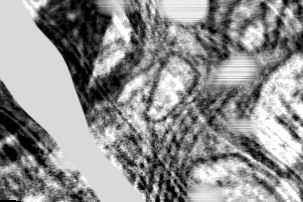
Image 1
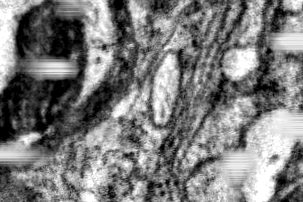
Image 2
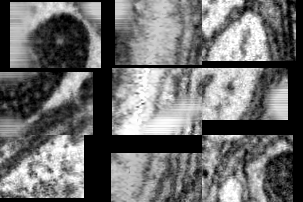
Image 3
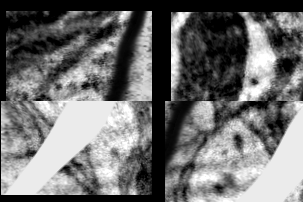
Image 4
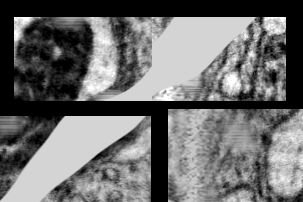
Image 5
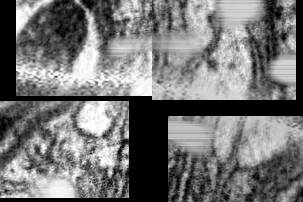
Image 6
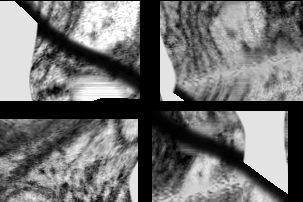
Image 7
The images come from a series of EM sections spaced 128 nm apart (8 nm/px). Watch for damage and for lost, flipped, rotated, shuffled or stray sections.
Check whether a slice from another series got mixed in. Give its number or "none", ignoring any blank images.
none

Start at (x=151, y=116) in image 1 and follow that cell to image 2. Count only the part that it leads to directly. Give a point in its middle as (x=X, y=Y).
(x=166, y=83)

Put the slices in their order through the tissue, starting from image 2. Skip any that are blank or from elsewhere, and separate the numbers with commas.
2, 5, 1, 4, 7, 3, 6

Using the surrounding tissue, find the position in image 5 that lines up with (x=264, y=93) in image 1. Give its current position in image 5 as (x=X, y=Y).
(x=268, y=125)

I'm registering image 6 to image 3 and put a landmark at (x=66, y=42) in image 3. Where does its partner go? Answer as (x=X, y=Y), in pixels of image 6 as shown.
(x=67, y=23)

